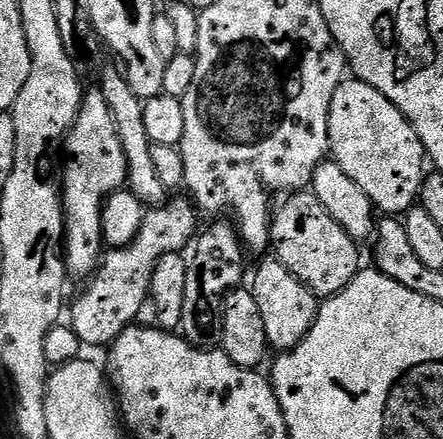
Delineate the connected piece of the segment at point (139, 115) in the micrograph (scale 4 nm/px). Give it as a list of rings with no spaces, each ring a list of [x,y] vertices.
[[[109,58],[109,61],[104,64],[101,70],[99,89],[113,112],[118,135],[121,136],[122,150],[125,152],[127,164],[128,187],[133,194],[141,199],[144,205],[151,208],[162,205],[168,199],[169,192],[158,179],[157,170],[153,165],[151,150],[153,143],[151,143],[148,133],[145,131],[143,102],[129,87],[124,66],[118,59]]]

